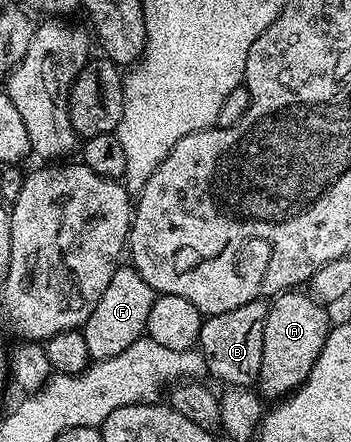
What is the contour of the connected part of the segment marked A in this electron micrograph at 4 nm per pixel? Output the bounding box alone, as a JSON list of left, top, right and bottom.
[258,291,329,399]

